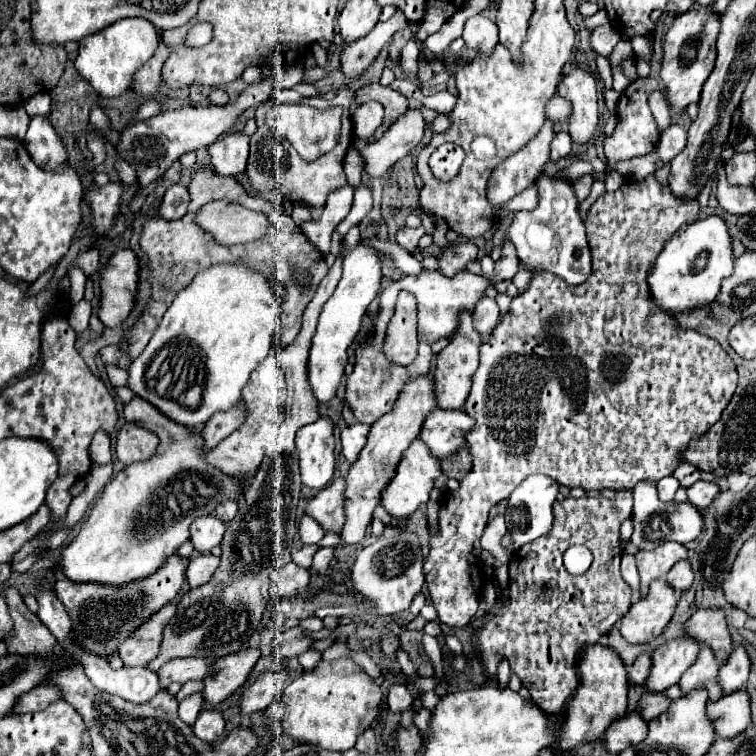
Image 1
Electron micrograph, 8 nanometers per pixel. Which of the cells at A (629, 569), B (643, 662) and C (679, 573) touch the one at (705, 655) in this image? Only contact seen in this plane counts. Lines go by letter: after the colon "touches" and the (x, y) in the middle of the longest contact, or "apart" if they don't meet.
A: apart
B: apart
C: apart

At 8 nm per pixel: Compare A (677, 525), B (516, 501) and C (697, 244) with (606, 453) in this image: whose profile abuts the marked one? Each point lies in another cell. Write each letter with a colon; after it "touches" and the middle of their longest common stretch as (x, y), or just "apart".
A: touches (644, 480)
B: touches (532, 474)
C: touches (652, 266)

